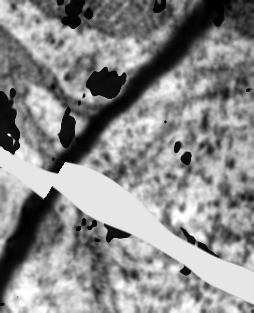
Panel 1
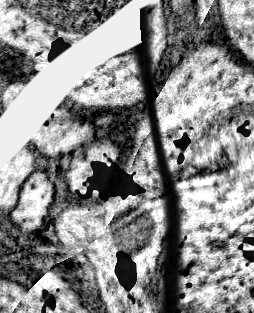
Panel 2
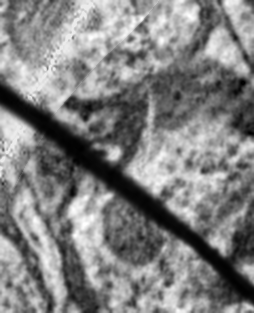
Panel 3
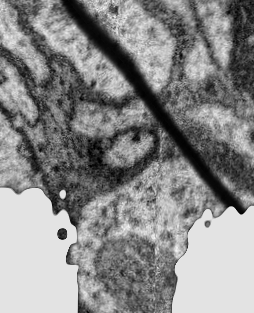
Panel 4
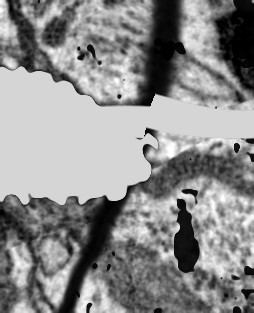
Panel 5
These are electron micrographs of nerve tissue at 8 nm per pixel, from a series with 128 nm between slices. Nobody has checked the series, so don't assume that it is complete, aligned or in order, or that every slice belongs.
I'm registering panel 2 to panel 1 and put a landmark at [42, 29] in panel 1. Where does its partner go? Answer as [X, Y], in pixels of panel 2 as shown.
[19, 18]

